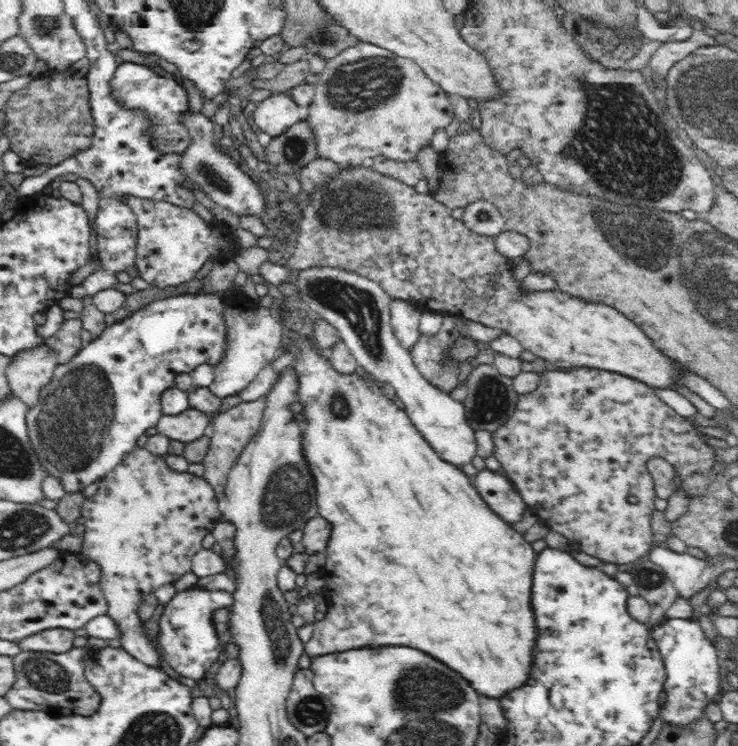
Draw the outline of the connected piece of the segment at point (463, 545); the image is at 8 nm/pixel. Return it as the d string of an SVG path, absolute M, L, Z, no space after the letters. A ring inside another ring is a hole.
M305 338L283 346L282 350L292 348L295 354L292 366L295 366L296 374L298 374L299 402L303 406L301 414L305 422L303 455L316 480L316 490L318 490L316 504L318 504L319 516L326 518L332 524L331 537L323 552L326 562L320 573L327 580L325 589L327 612L324 619L314 622L312 638L304 643L305 653L310 657L319 657L352 650L352 648L374 648L374 646L384 646L384 644L410 646L410 648L418 648L434 656L436 660L448 664L452 670L464 676L474 686L476 692L486 694L490 698L500 698L502 694L514 688L520 688L530 676L532 650L534 650L536 636L538 636L532 606L530 606L530 590L532 590L534 562L536 562L536 553L531 543L523 537L523 534L513 529L512 524L500 518L500 515L496 516L497 513L486 506L486 502L475 489L471 477L466 476L459 467L450 465L438 457L438 453L432 450L428 441L417 432L416 427L409 420L408 413L399 408L392 399L388 399L376 383L357 373L342 374L334 371L328 357L329 351L316 349ZM452 628L454 628L454 644L434 644L434 640L450 640Z

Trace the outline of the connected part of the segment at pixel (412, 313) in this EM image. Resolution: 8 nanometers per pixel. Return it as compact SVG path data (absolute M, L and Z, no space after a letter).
M393 299L390 316L397 341L400 341L404 349L411 350L422 334L419 328L420 310L417 310L411 301Z

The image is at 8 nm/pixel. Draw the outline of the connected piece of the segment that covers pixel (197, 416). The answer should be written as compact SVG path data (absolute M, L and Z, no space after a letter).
M189 408L177 415L163 414L155 428L170 440L179 440L187 444L209 433L210 424L208 414Z

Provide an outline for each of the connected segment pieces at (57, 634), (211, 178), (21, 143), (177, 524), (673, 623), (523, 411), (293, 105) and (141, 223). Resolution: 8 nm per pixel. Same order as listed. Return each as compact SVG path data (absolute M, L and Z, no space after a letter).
M48 629L42 633L23 638L16 642L22 651L40 651L62 654L70 650L74 644L74 631L70 629Z
M186 110L180 123L183 123L190 134L196 137L195 141L191 142L187 148L188 155L183 156L183 174L187 174L187 177L192 179L193 184L210 196L214 203L238 214L240 217L256 216L260 219L260 215L266 212L265 194L262 193L263 190L261 190L260 185L250 177L250 174L246 174L242 170L242 165L231 159L236 152L222 153L219 146L215 147L215 153L211 152L211 146L213 146L213 142L216 142L212 139L212 134L214 134L212 118L208 118L202 112L194 114Z
M66 71L47 73L46 80L32 80L22 90L10 94L5 104L5 129L10 136L10 146L25 164L47 164L53 167L91 145L95 122L89 105L89 90L86 90L84 82L80 86L72 86L68 84L70 78L61 78L57 76L59 74L65 75Z
M136 447L128 453L98 484L96 493L81 504L81 516L84 517L85 532L81 555L94 561L101 568L103 595L107 599L107 615L119 623L120 644L137 661L148 665L150 669L159 669L160 656L148 641L138 608L148 594L154 594L164 584L178 582L180 576L191 572L192 556L202 549L202 540L218 518L223 516L219 508L216 491L204 478L198 478L188 472L171 470L164 456L152 454L146 447Z
M665 617L650 631L650 636L656 641L662 662L666 664L664 688L668 702L662 710L659 709L662 720L674 726L690 725L700 720L704 706L720 697L720 666L716 648L704 635L700 623L691 619Z
M578 367L574 369L574 372L552 372L548 371L547 368L539 373L539 377L540 384L538 384L536 390L519 395L516 410L514 410L512 416L502 426L491 432L494 441L493 456L501 463L501 472L511 479L529 508L535 512L542 512L542 510L551 512L552 519L544 522L550 530L561 535L564 534L568 540L580 544L580 551L595 556L606 563L614 563L626 568L632 562L638 561L642 556L648 554L650 548L652 548L652 541L655 540L651 529L651 516L656 511L653 501L656 494L653 478L647 470L648 459L652 457L663 458L676 468L676 476L684 480L692 472L702 472L702 475L705 476L706 472L710 472L710 468L713 468L712 464L714 464L714 447L710 448L686 417L680 416L656 395L654 388L645 385L643 382L607 370L586 367Z
M274 93L256 103L253 123L260 131L275 137L308 115L308 107L300 106L288 93Z
M128 196L124 202L132 208L137 217L136 270L139 277L152 287L178 286L193 279L209 259L214 262L234 261L234 257L240 252L240 247L233 243L233 232L227 226L209 226L194 210L185 210L165 201L148 201L136 196Z

